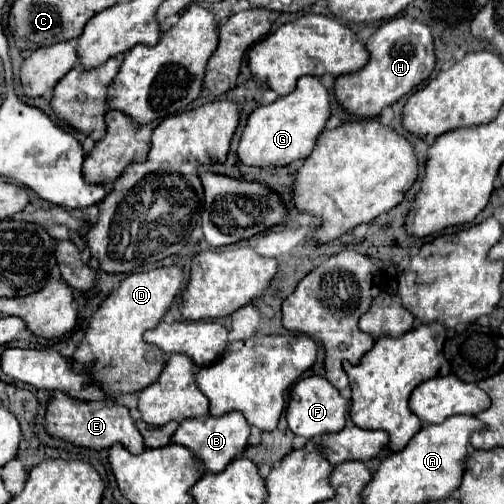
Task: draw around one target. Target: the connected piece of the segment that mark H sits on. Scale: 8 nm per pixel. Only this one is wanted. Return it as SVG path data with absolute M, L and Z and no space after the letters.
M396 16L384 22L366 42L366 50L370 52L368 64L354 74L338 76L334 84L340 106L358 118L376 118L382 108L394 104L404 94L412 92L420 82L424 82L436 64L430 26L406 16Z

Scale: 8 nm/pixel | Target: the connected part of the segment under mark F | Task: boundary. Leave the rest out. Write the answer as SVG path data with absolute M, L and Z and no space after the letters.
M310 376L302 378L290 392L288 408L286 408L286 420L290 430L296 436L302 438L314 438L328 432L340 432L344 428L344 422L350 414L350 400L346 400L326 378L322 376Z

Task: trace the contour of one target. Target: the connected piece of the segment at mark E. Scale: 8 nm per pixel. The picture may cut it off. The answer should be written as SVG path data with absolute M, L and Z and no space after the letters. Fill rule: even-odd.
M54 392L50 398L48 412L46 412L46 430L58 438L64 438L78 446L86 446L86 448L94 448L94 450L108 448L116 442L128 446L128 450L132 454L140 454L146 450L144 438L142 438L140 430L136 428L136 420L130 416L130 410L126 406L120 406L120 404L94 406L90 402L76 400L64 392Z

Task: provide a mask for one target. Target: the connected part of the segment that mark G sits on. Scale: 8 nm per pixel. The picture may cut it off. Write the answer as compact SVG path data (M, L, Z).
M302 76L292 94L280 96L272 104L256 108L242 132L238 156L248 166L288 166L294 160L308 158L330 118L332 94L318 76Z

